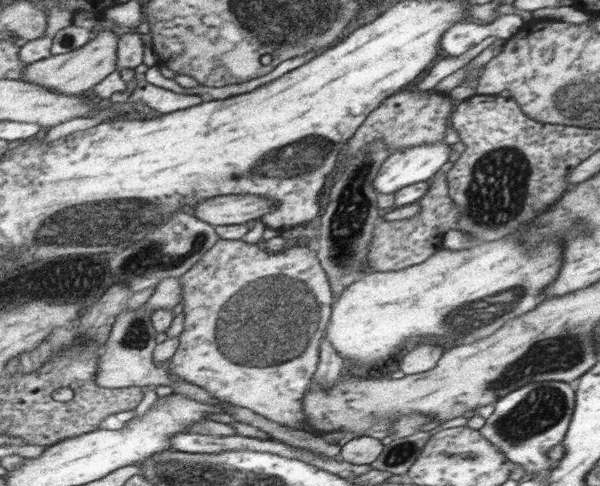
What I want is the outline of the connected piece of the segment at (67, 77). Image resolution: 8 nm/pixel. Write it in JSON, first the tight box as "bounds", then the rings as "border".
{"bounds":[24,30,121,95],"border":[[[113,30],[102,31],[91,43],[81,49],[67,54],[53,55],[29,64],[28,69],[24,71],[24,80],[40,83],[67,95],[83,95],[85,91],[93,89],[95,85],[99,85],[119,69],[121,37],[121,34],[116,35]]]}

